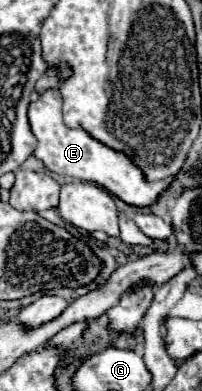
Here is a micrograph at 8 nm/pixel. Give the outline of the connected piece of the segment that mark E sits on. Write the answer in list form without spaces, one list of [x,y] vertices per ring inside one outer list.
[[[56,89],[44,91],[38,97],[38,101],[32,101],[28,107],[30,129],[32,129],[34,137],[38,139],[34,157],[40,159],[48,171],[58,173],[58,175],[70,175],[70,177],[76,177],[80,181],[96,183],[96,185],[108,189],[112,195],[126,201],[128,205],[138,205],[138,207],[152,205],[156,201],[156,197],[160,195],[160,191],[170,185],[172,179],[148,183],[144,179],[142,171],[124,153],[108,149],[100,141],[92,139],[86,131],[68,129],[62,123],[60,113],[62,113],[62,99],[60,99],[60,91],[56,91]]]

